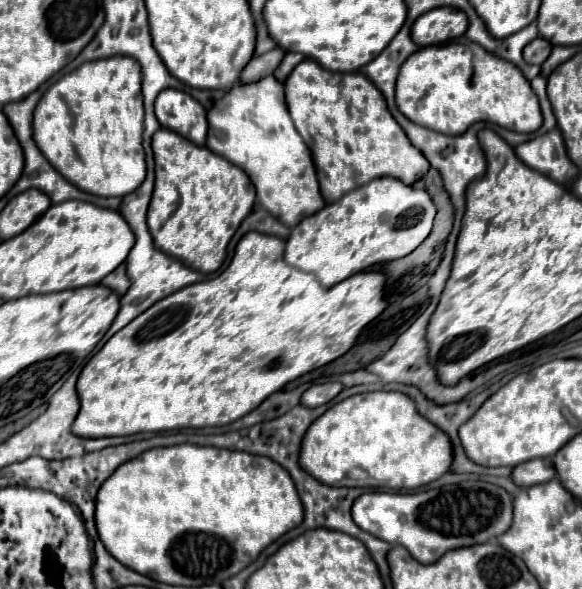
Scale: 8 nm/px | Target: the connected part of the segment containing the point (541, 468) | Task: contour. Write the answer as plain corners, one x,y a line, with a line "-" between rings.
534,458
530,462
522,462
514,468
512,478
518,486
534,486
556,478
556,468
552,458

